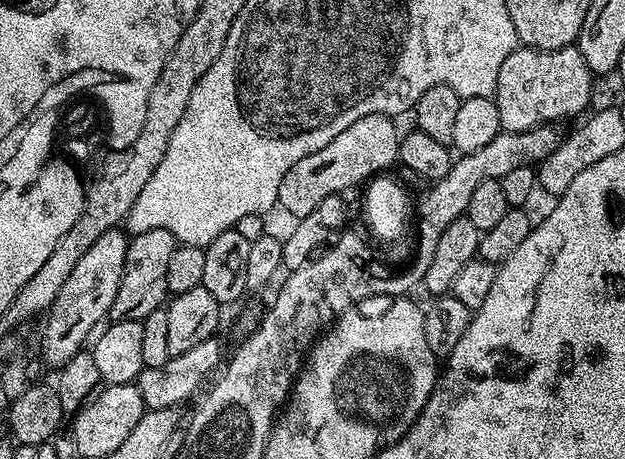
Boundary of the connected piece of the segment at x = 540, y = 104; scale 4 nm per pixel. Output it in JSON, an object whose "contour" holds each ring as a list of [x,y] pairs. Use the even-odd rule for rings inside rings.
{"contour":[[[577,44],[563,49],[516,48],[504,63],[500,63],[493,77],[492,96],[500,111],[502,128],[507,133],[528,131],[537,125],[561,122],[561,117],[585,114],[590,109],[590,96],[594,93],[596,81]]]}

